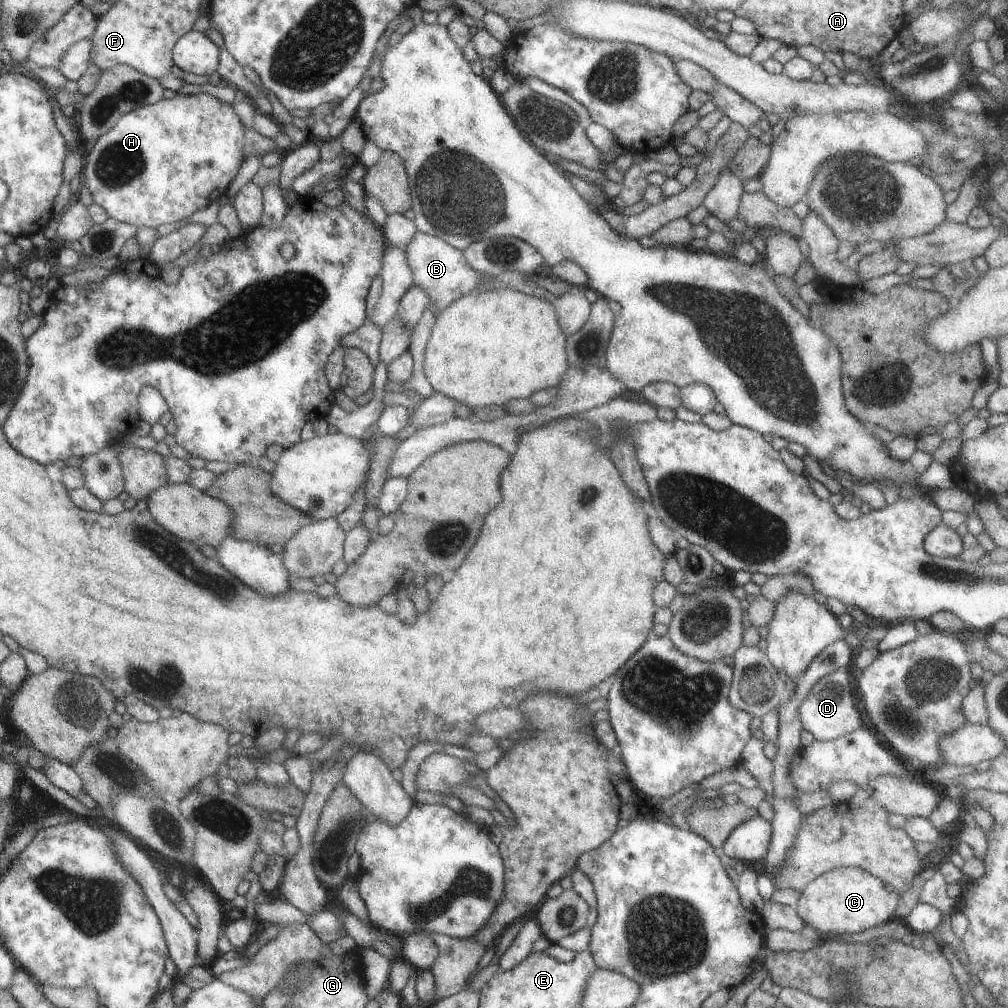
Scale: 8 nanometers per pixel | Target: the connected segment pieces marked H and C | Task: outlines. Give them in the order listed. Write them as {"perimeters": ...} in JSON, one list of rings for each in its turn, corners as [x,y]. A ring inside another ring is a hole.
{"perimeters":[[[[175,92],[175,94],[172,98],[161,97],[154,103],[143,105],[126,112],[106,133],[96,138],[91,150],[84,154],[84,162],[81,170],[83,173],[83,182],[92,196],[92,202],[99,205],[107,213],[109,218],[122,223],[134,224],[138,228],[141,228],[141,226],[157,228],[160,224],[184,219],[196,210],[204,209],[210,203],[219,200],[237,173],[237,169],[244,159],[242,151],[244,126],[241,124],[240,118],[234,111],[231,103],[217,99],[207,92],[199,92],[197,94]]],[[[835,867],[815,877],[794,903],[795,912],[804,925],[810,926],[822,935],[857,934],[862,930],[879,926],[894,915],[899,895],[891,885],[872,877],[863,869]]]]}

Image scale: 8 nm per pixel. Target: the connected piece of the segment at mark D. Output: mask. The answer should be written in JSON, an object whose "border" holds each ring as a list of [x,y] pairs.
{"border":[[[837,669],[817,679],[806,692],[804,699],[797,709],[800,725],[814,740],[831,740],[862,725],[859,712],[853,706],[851,690],[849,689],[849,676],[846,669]]]}

